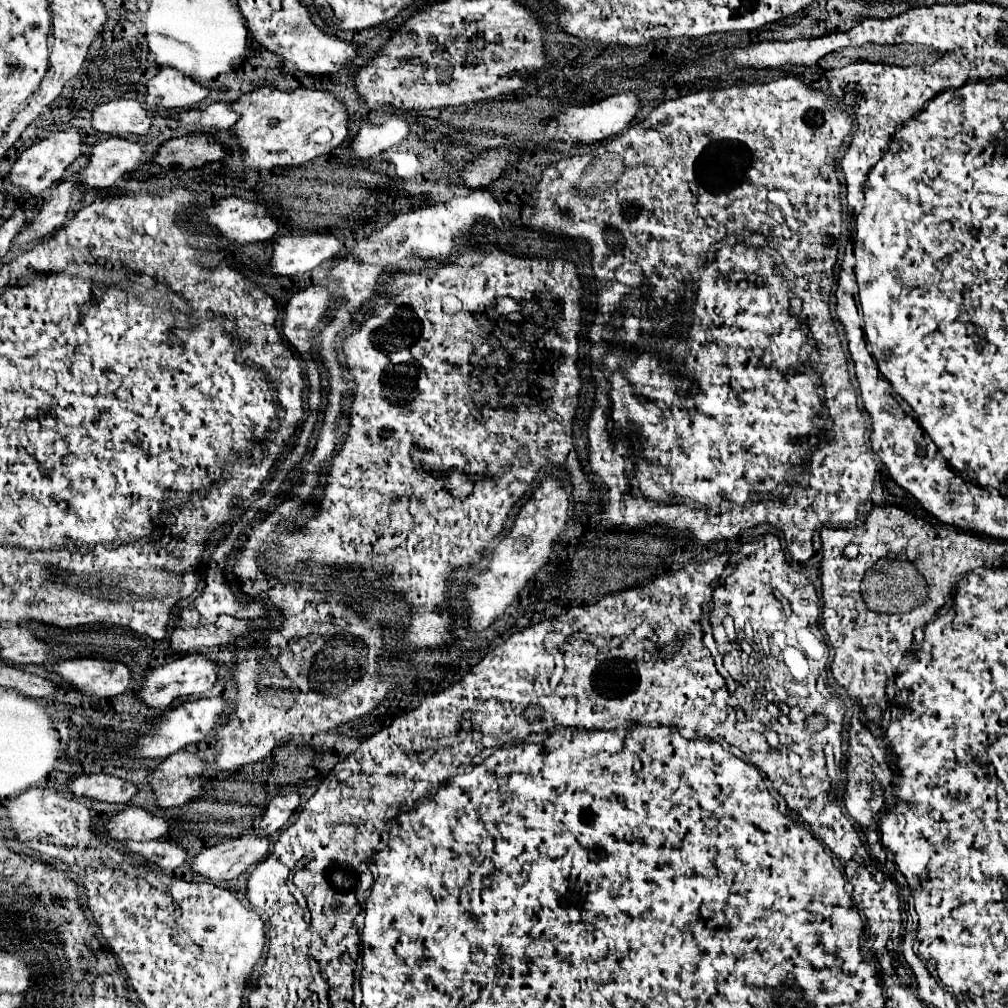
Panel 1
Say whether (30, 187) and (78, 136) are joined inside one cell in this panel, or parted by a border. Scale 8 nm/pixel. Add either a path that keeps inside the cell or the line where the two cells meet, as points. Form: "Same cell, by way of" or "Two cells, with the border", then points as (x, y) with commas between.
Same cell, by way of (31, 179)

